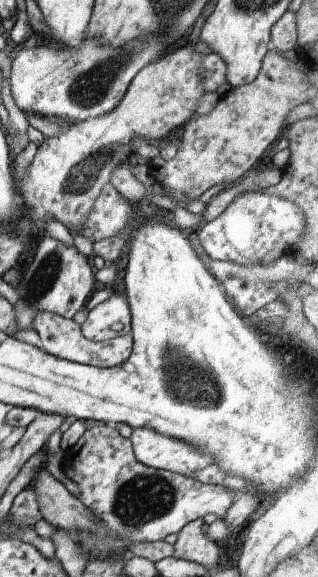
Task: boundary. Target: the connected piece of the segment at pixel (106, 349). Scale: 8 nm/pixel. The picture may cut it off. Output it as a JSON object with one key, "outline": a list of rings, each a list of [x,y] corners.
{"outline":[[[38,312],[32,320],[32,329],[40,336],[43,351],[60,359],[67,359],[82,365],[103,368],[116,367],[124,364],[132,354],[133,338],[131,333],[102,342],[86,340],[82,336],[80,325],[76,324],[73,319],[66,319],[58,314],[52,314],[52,312]]]}

